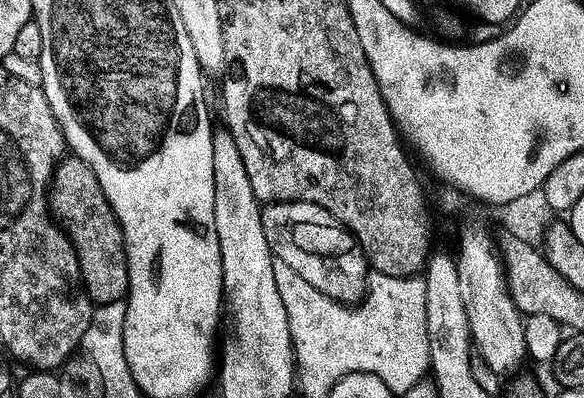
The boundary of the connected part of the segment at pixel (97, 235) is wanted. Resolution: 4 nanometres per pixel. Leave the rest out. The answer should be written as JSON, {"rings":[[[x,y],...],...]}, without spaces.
{"rings":[[[65,157],[55,167],[50,187],[52,217],[64,227],[80,261],[80,277],[97,307],[109,306],[128,297],[128,256],[124,252],[124,230],[114,208],[98,184],[98,176],[81,158]]]}

